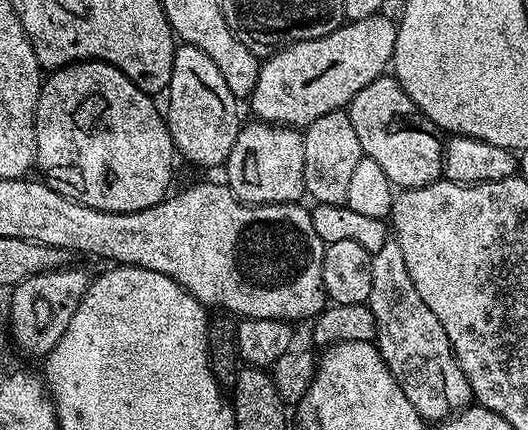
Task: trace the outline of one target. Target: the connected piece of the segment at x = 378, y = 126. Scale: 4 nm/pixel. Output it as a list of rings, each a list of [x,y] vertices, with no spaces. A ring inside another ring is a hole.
[[[384,73],[369,81],[369,85],[365,85],[365,89],[361,89],[361,93],[357,93],[357,97],[353,97],[353,101],[346,108],[347,116],[353,121],[353,129],[357,132],[357,141],[361,141],[364,156],[381,165],[385,177],[389,177],[391,186],[396,189],[424,187],[440,182],[443,173],[445,143],[442,138],[438,139],[440,136],[434,130],[426,126],[395,127],[399,123],[399,107],[411,106],[409,93],[401,89],[394,74]],[[387,127],[395,128],[387,131]]]

